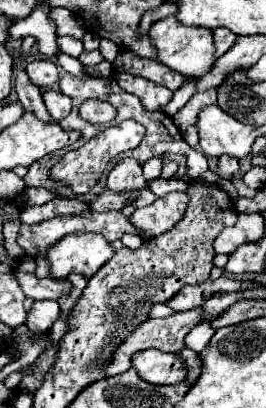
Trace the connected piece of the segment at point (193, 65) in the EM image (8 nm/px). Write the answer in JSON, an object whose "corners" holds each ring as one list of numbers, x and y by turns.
{"corners":[[165,17,161,21,155,21,149,29,151,41,157,47,159,53,159,61,167,67,171,67,173,71,179,71,183,77,201,77,205,75,205,71,209,71,209,67,213,67,215,63,215,55,213,55,213,31,205,31,201,27,185,27,183,23,177,23,177,17]]}

